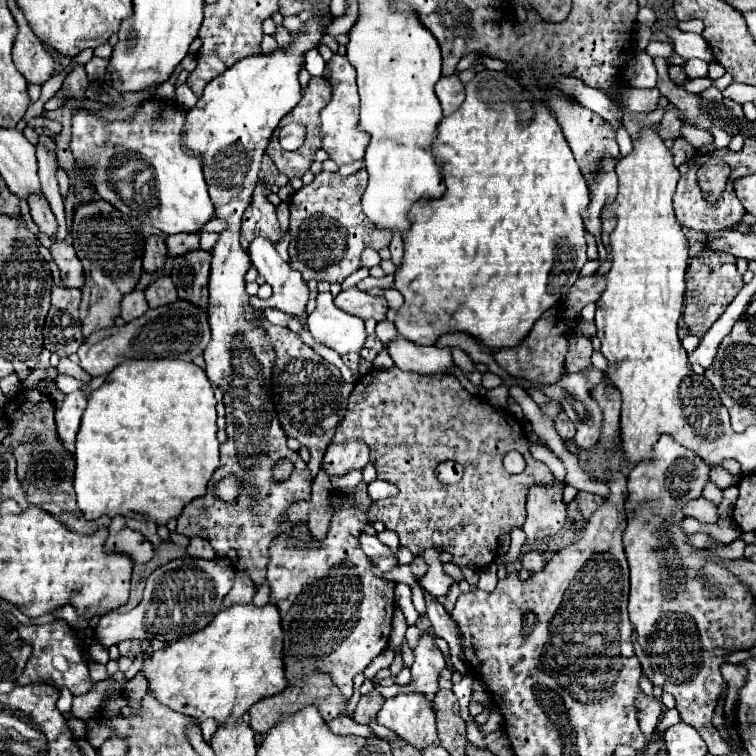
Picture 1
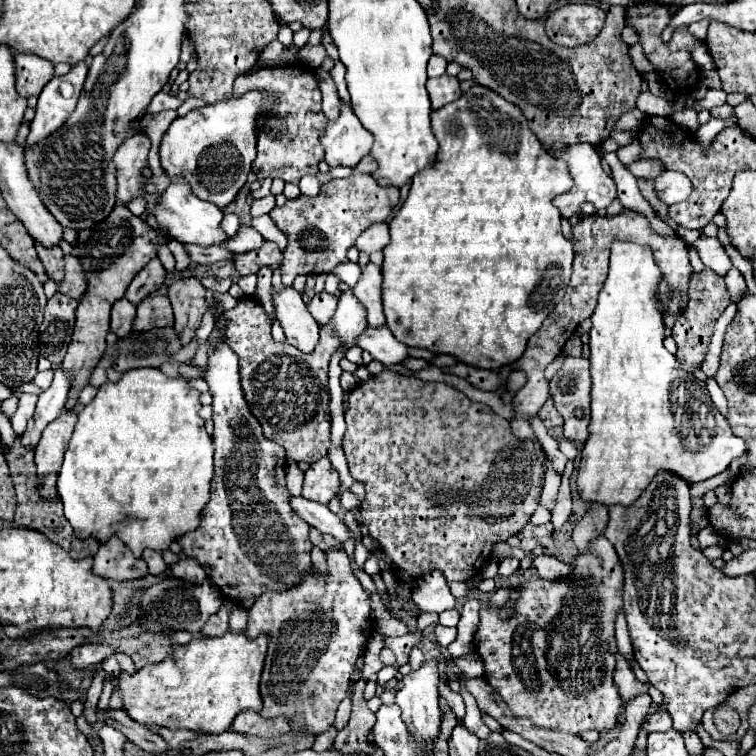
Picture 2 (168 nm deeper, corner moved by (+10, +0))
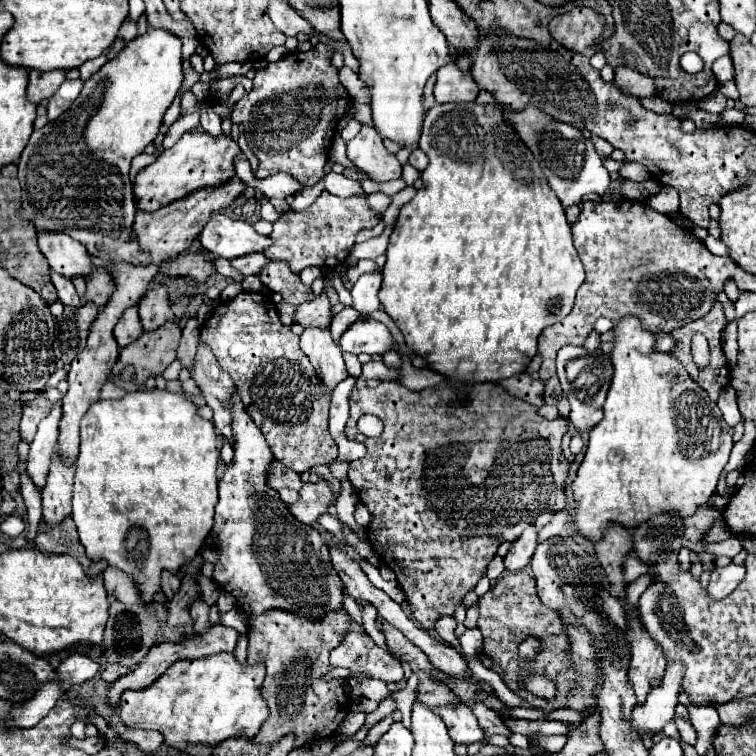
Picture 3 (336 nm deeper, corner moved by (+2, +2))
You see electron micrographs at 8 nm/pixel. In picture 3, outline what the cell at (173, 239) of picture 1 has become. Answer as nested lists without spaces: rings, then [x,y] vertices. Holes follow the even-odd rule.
[[[257,253],[257,255],[245,255],[241,259],[233,259],[231,265],[237,267],[237,271],[241,271],[243,275],[257,275],[265,265],[269,265],[269,259],[263,253]]]

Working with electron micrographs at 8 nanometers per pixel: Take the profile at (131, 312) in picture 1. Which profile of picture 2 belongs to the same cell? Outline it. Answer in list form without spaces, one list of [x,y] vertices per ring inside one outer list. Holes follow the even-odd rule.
[[[129,299],[117,301],[111,311],[111,331],[117,337],[125,337],[125,333],[131,331],[133,321],[135,321],[135,305],[129,303]]]

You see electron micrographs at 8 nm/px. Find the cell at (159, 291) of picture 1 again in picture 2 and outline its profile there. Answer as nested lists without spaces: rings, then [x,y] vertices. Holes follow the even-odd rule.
[[[149,295],[145,297],[145,301],[137,305],[137,317],[133,325],[135,331],[171,323],[173,323],[173,309],[167,295]]]

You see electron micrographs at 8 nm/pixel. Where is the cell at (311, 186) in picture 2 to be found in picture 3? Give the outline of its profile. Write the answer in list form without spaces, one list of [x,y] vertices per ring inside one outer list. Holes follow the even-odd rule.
[[[329,173],[325,179],[325,191],[329,191],[331,195],[337,195],[337,197],[353,197],[353,195],[365,195],[363,187],[359,181],[353,181],[353,179],[347,179],[345,175],[339,175],[339,173]]]

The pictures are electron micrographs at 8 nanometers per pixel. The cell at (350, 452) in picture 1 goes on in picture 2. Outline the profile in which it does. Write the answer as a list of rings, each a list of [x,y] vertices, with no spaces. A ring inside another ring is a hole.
[[[321,457],[319,461],[311,463],[311,467],[305,473],[303,497],[327,505],[339,493],[339,487],[341,487],[339,473],[333,469],[327,457]]]

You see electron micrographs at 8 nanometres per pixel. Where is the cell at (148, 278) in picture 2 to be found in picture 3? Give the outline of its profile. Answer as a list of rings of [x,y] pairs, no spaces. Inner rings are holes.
[[[161,283],[151,287],[151,291],[145,295],[143,301],[139,301],[137,307],[139,307],[143,331],[155,331],[161,325],[165,325],[167,321],[175,319],[169,307],[169,301],[167,301],[167,287]]]

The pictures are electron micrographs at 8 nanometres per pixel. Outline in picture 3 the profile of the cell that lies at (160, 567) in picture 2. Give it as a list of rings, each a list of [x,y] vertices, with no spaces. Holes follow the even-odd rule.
[[[163,571],[163,575],[161,575],[161,585],[163,585],[165,597],[171,601],[171,599],[175,597],[175,593],[179,591],[181,581],[179,581],[177,575],[173,575],[173,573],[169,573],[169,571]]]

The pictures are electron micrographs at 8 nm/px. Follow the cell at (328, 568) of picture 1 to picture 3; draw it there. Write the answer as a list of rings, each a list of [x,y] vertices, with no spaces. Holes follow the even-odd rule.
[[[273,609],[249,621],[247,663],[265,663],[267,675],[261,691],[271,711],[255,737],[257,745],[271,745],[285,735],[295,735],[293,749],[299,749],[337,733],[341,721],[351,709],[351,701],[345,693],[343,679],[323,681],[321,677],[331,671],[329,651],[343,641],[347,629],[349,615],[345,611],[329,613],[319,621],[311,621],[289,611]]]

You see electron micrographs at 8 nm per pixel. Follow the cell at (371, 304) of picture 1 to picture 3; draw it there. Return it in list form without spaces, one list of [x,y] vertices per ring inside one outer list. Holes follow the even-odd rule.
[[[319,295],[309,303],[303,303],[295,309],[293,323],[301,327],[327,327],[331,321],[331,305],[327,295]]]

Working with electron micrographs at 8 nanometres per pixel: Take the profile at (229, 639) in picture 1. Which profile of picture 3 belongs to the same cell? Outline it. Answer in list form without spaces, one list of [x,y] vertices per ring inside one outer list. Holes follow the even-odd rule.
[[[217,653],[193,661],[177,661],[153,687],[121,695],[121,721],[125,727],[155,729],[177,753],[189,745],[219,745],[225,739],[253,739],[269,715],[261,695],[265,665],[239,665],[231,653]]]

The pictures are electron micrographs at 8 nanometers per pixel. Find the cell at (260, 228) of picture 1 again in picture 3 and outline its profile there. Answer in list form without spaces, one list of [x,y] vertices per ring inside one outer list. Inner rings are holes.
[[[271,261],[269,267],[259,273],[259,279],[265,287],[269,287],[273,293],[279,293],[283,301],[293,307],[315,299],[311,287],[303,285],[299,275],[291,273],[285,261]]]

